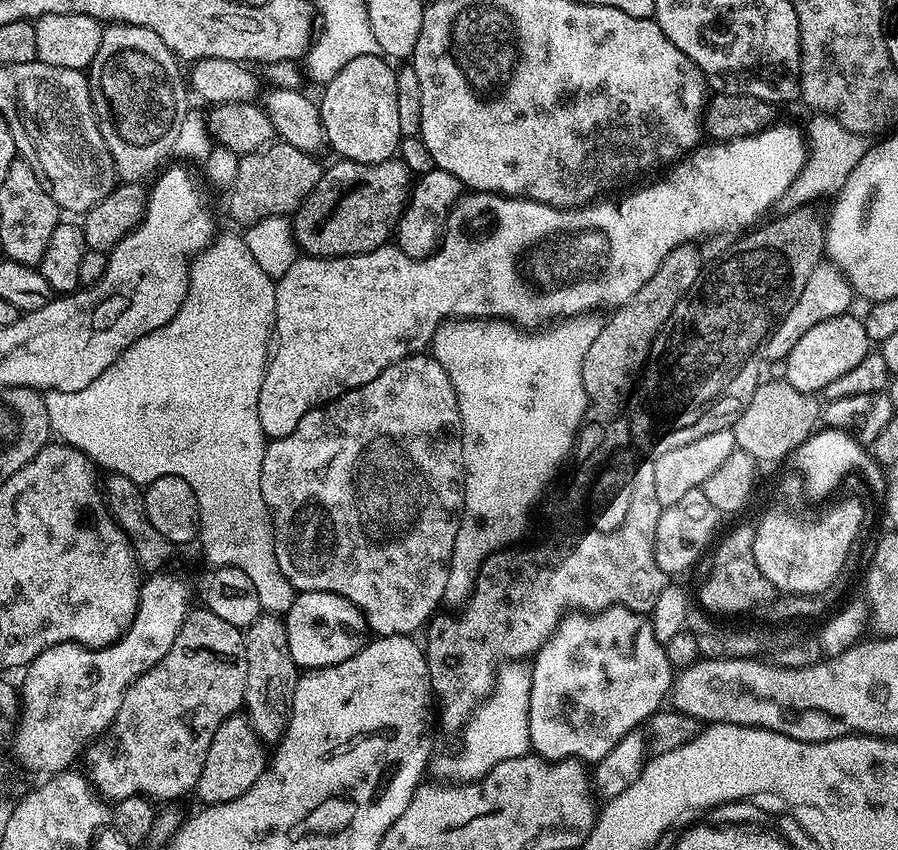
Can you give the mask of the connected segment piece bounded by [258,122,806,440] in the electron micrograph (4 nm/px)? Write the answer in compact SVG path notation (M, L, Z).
M777 122L772 125L772 127L767 128L766 130L762 130L758 133L757 136L743 136L742 138L738 138L737 140L730 140L727 142L712 142L709 143L709 148L704 148L705 146L697 147L695 150L688 153L687 156L683 157L667 173L668 180L660 180L657 184L648 184L645 188L637 187L635 190L629 191L627 193L628 196L625 200L620 200L617 202L616 205L612 204L604 204L608 202L593 202L583 208L573 208L573 209L566 209L566 208L552 208L549 204L539 204L538 202L534 202L533 200L521 200L514 196L498 196L494 192L472 192L471 194L465 195L463 198L456 201L455 206L453 206L452 211L448 214L448 223L444 226L444 235L441 239L439 249L432 253L432 255L428 256L424 260L411 260L410 257L402 251L401 248L395 246L385 246L382 248L375 248L373 252L367 252L366 254L358 254L357 256L309 256L307 254L301 255L297 260L292 263L286 270L286 274L284 276L279 277L276 280L276 322L274 325L274 347L271 349L270 355L268 357L268 366L264 370L264 377L262 378L262 390L258 394L258 422L262 422L262 430L264 431L265 437L268 440L277 440L278 438L282 438L286 434L294 434L294 426L298 426L298 422L302 422L302 418L306 415L306 413L311 410L311 408L315 408L321 404L328 404L332 400L337 400L338 397L341 396L344 392L349 392L350 390L354 390L358 386L362 386L366 382L371 382L372 379L378 378L378 374L382 374L382 370L386 370L386 366L390 366L394 362L398 362L402 359L403 356L409 355L409 353L413 352L416 354L423 353L425 349L429 347L432 343L432 335L436 333L436 327L440 325L440 323L445 318L478 318L478 317L486 317L486 318L509 318L518 322L524 322L520 320L526 320L528 322L532 322L534 320L542 320L548 316L569 316L575 315L577 312L585 311L588 306L596 306L598 304L612 304L611 306L619 306L625 304L627 300L631 298L632 295L635 294L636 291L640 289L640 287L651 278L651 276L656 273L658 270L658 266L662 261L666 258L666 254L670 254L670 250L674 250L680 244L687 244L689 242L695 241L697 238L695 236L700 236L703 232L720 232L723 230L727 224L732 224L735 220L740 219L748 219L752 218L759 214L759 212L764 211L779 195L780 197L787 191L787 187L792 183L792 180L797 172L799 172L802 164L803 164L803 157L804 157L804 149L806 146L806 136L803 131L800 132L798 129L795 128L792 124L783 124L783 122Z

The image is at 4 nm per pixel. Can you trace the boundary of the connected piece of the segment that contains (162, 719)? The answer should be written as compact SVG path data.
M207 610L199 611L189 611L182 622L182 626L178 630L178 634L174 638L174 646L170 646L168 653L153 668L146 670L139 678L132 681L130 687L124 692L122 706L118 710L116 717L113 718L112 725L108 727L108 731L104 733L102 738L89 744L83 753L82 764L84 760L85 769L83 768L83 771L86 773L86 779L89 785L105 801L115 802L122 798L130 798L131 796L143 796L145 798L151 798L153 801L156 799L164 800L160 802L176 802L179 796L184 796L187 792L191 793L195 789L198 778L202 774L202 766L206 762L206 750L210 750L210 742L214 738L214 730L218 730L218 726L222 726L222 722L226 722L226 718L237 715L244 708L246 650L244 649L243 631L234 626L230 626L230 622L222 622L222 618L218 618L218 614Z

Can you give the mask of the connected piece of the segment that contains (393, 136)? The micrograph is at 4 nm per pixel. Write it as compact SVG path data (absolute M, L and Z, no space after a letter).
M383 55L363 56L354 58L330 78L330 82L323 85L321 96L318 96L320 117L324 127L324 139L333 148L337 157L362 162L363 164L377 164L393 159L400 147L401 135L398 126L398 82L397 69Z

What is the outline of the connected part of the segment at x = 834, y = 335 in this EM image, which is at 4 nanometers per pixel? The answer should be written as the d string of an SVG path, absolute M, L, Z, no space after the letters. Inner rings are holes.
M845 314L826 318L826 322L818 322L811 330L806 330L798 342L788 352L786 365L788 373L786 379L794 390L802 390L813 394L823 393L830 382L835 382L841 374L846 374L870 351L870 341L866 334L866 326L859 315Z

